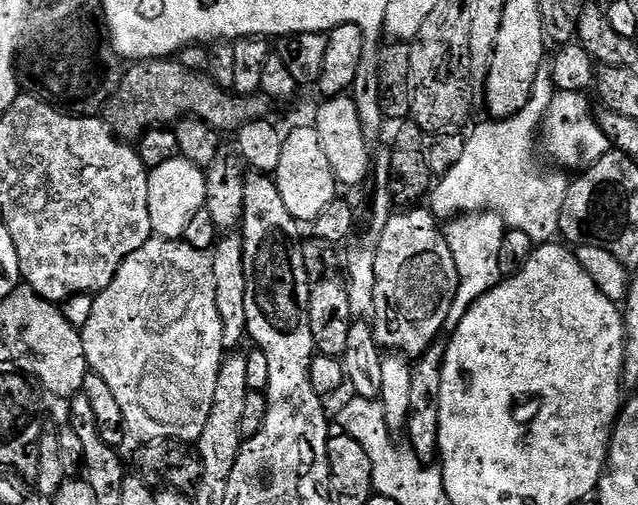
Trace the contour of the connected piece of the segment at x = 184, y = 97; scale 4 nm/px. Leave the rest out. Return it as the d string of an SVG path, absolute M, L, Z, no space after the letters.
M154 58L151 62L134 62L128 68L130 70L122 78L120 75L103 111L105 125L126 144L136 143L148 130L172 127L183 118L199 118L218 134L233 136L239 128L243 128L243 124L251 124L251 120L270 117L271 103L260 93L246 96L224 90L221 86L216 86L213 79L205 74L195 74L183 68L180 61Z

